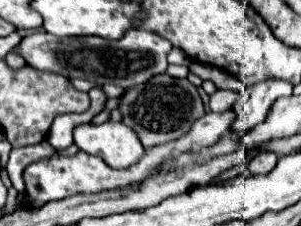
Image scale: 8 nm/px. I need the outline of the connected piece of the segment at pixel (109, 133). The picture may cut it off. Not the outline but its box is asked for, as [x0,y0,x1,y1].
[74,122,144,168]

